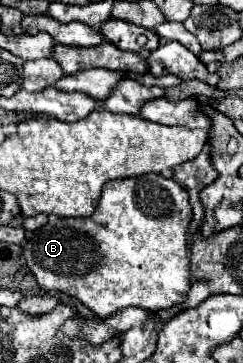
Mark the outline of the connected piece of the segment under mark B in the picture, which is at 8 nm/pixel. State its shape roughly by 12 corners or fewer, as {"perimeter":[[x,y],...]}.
{"perimeter":[[110,180],[26,232],[38,286],[100,320],[182,304],[188,192]]}

